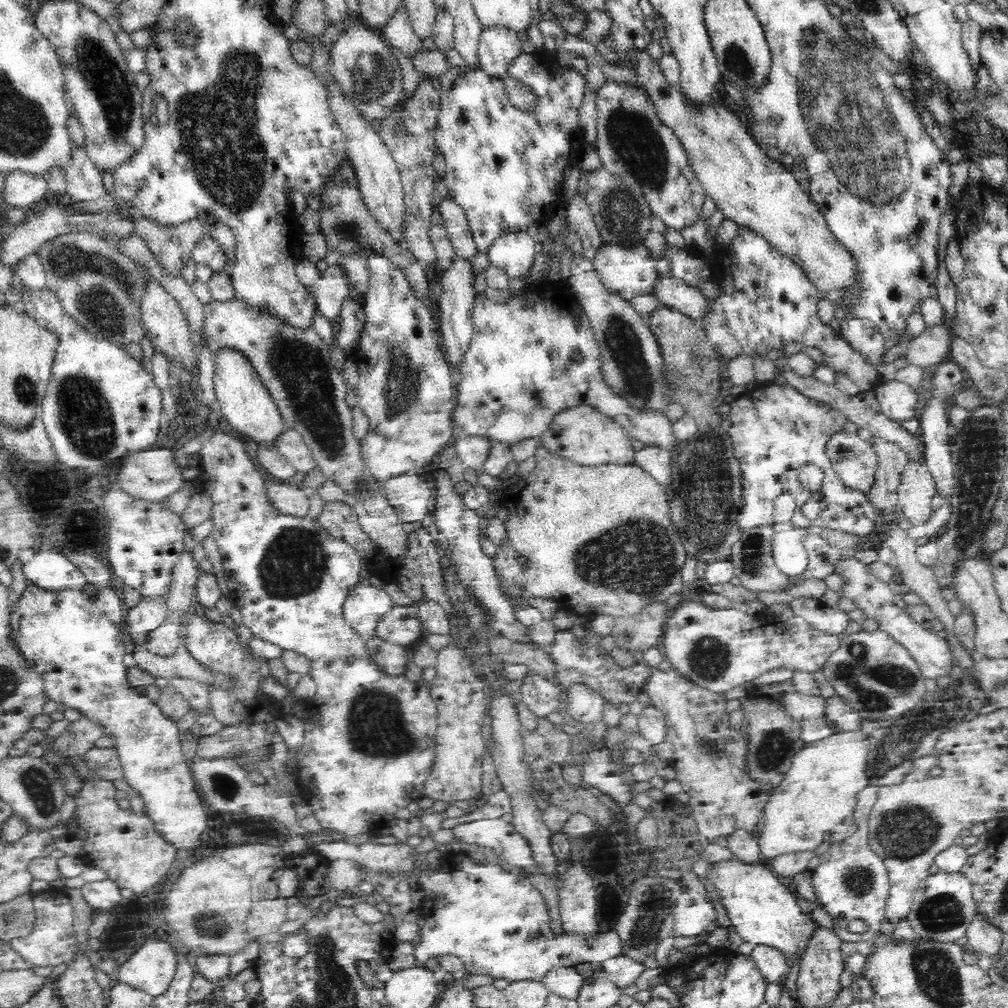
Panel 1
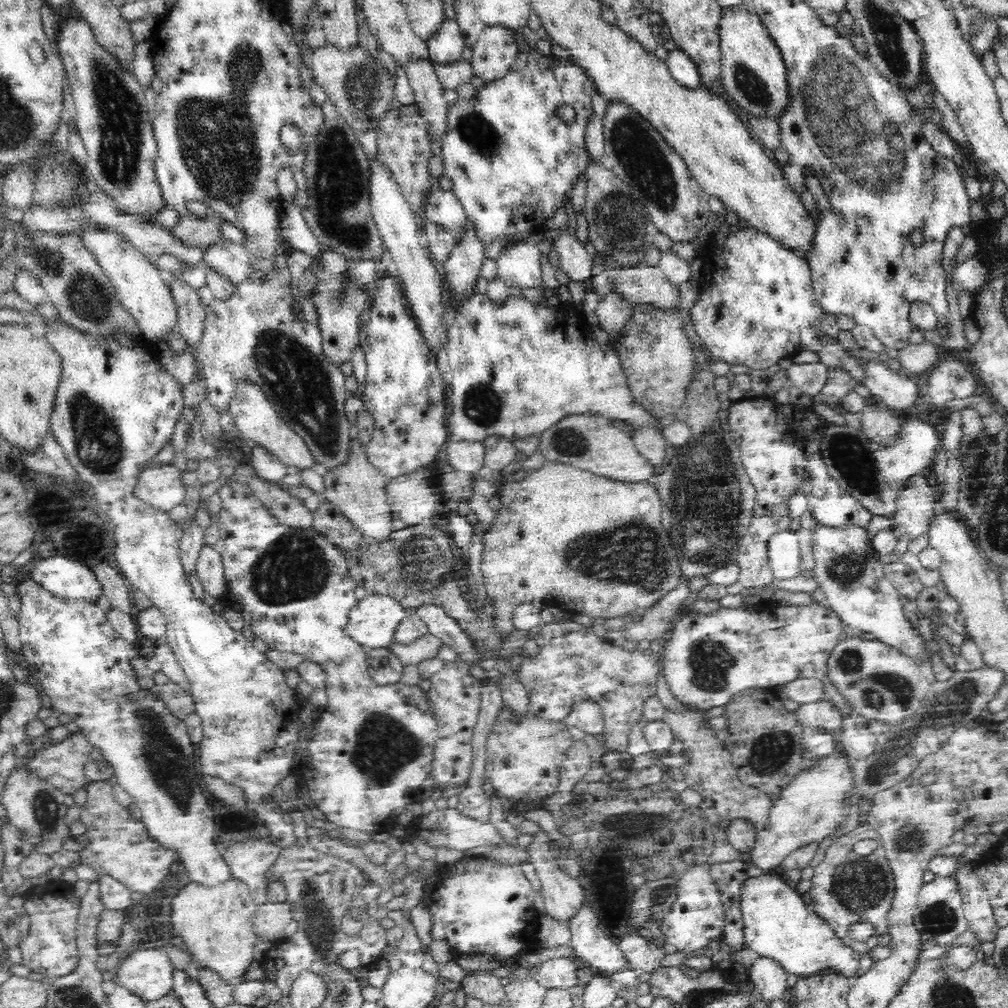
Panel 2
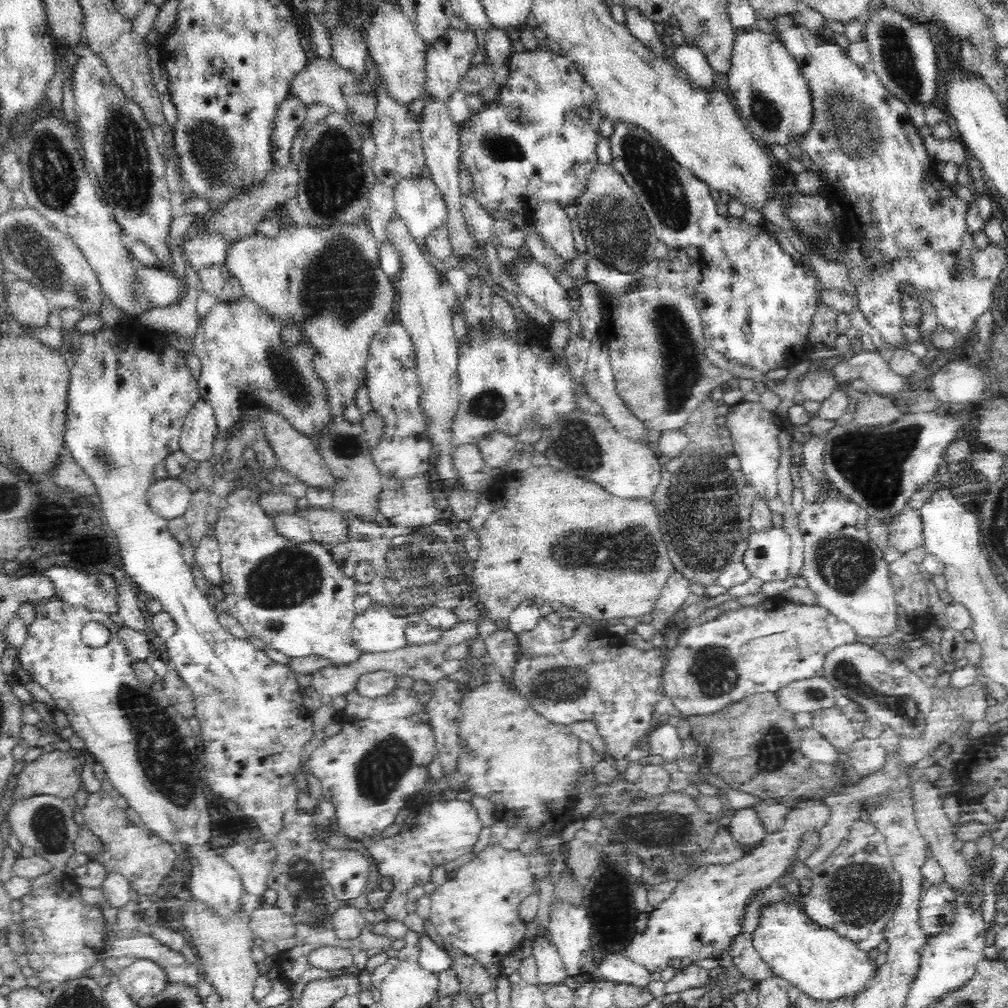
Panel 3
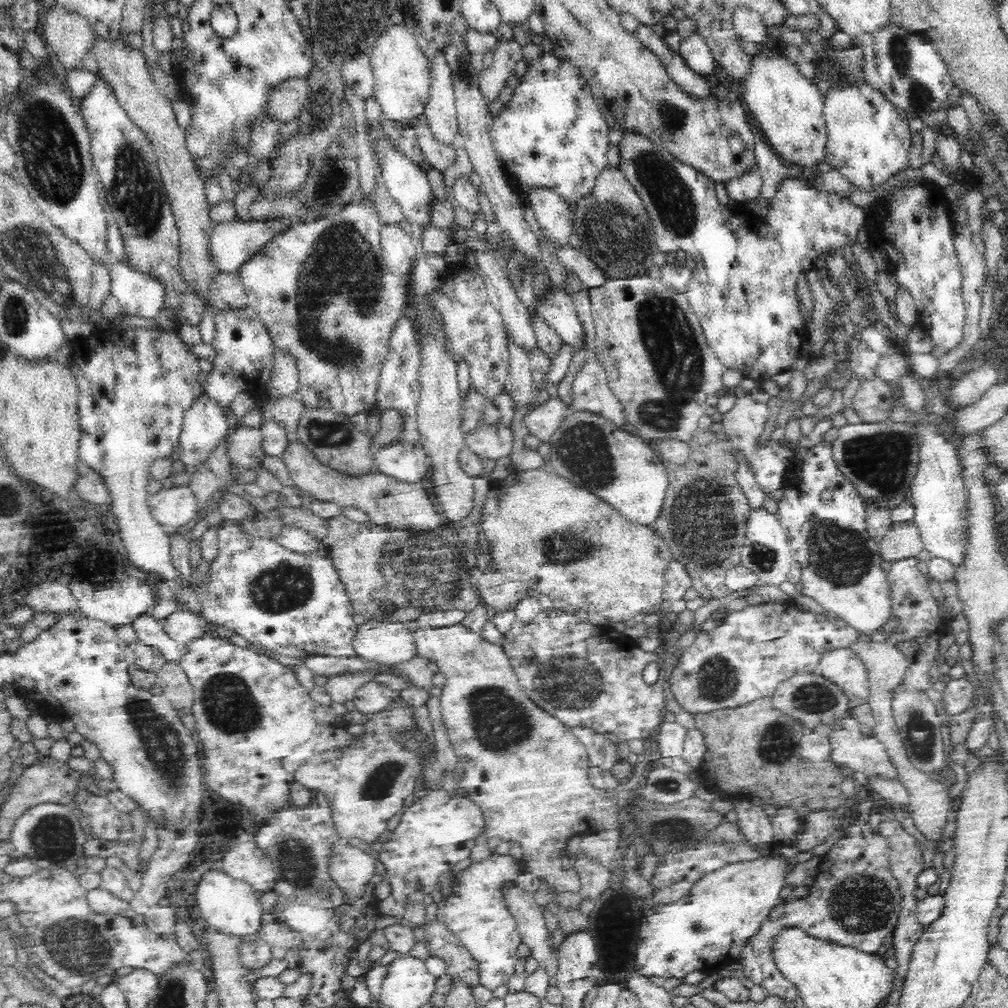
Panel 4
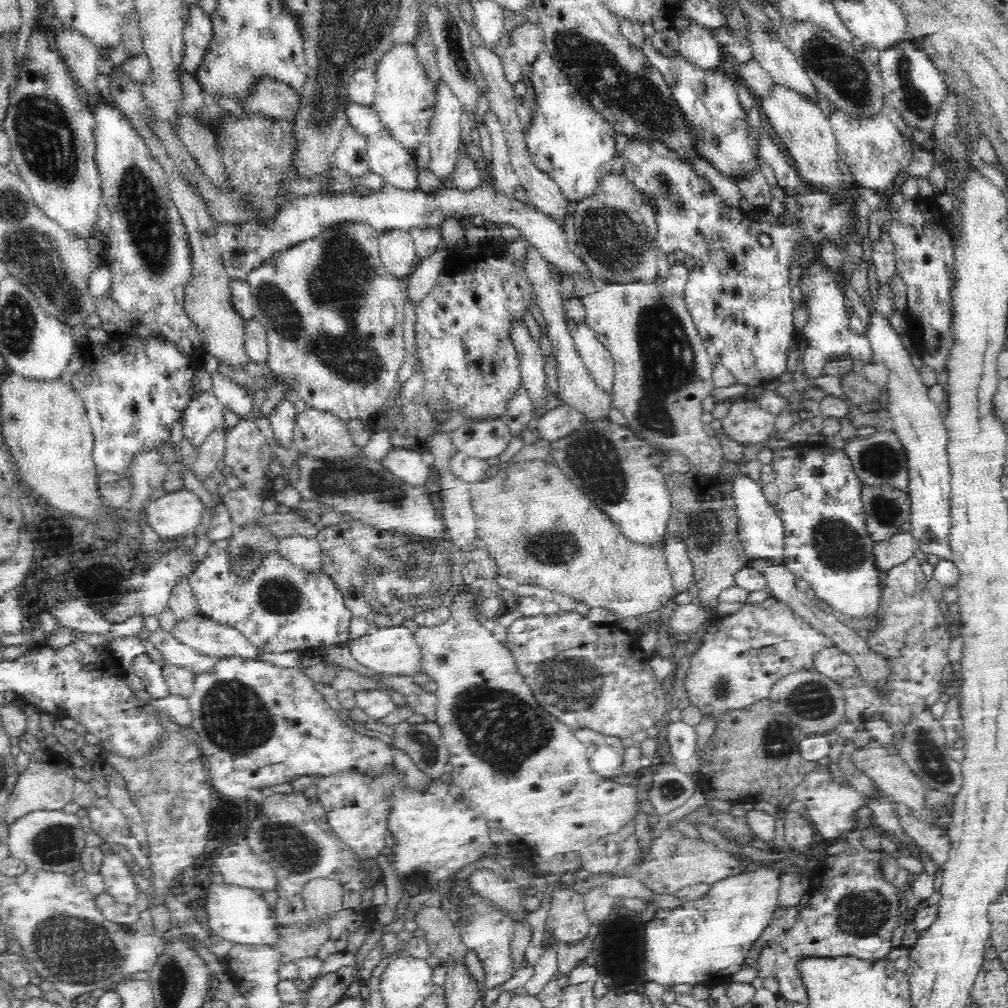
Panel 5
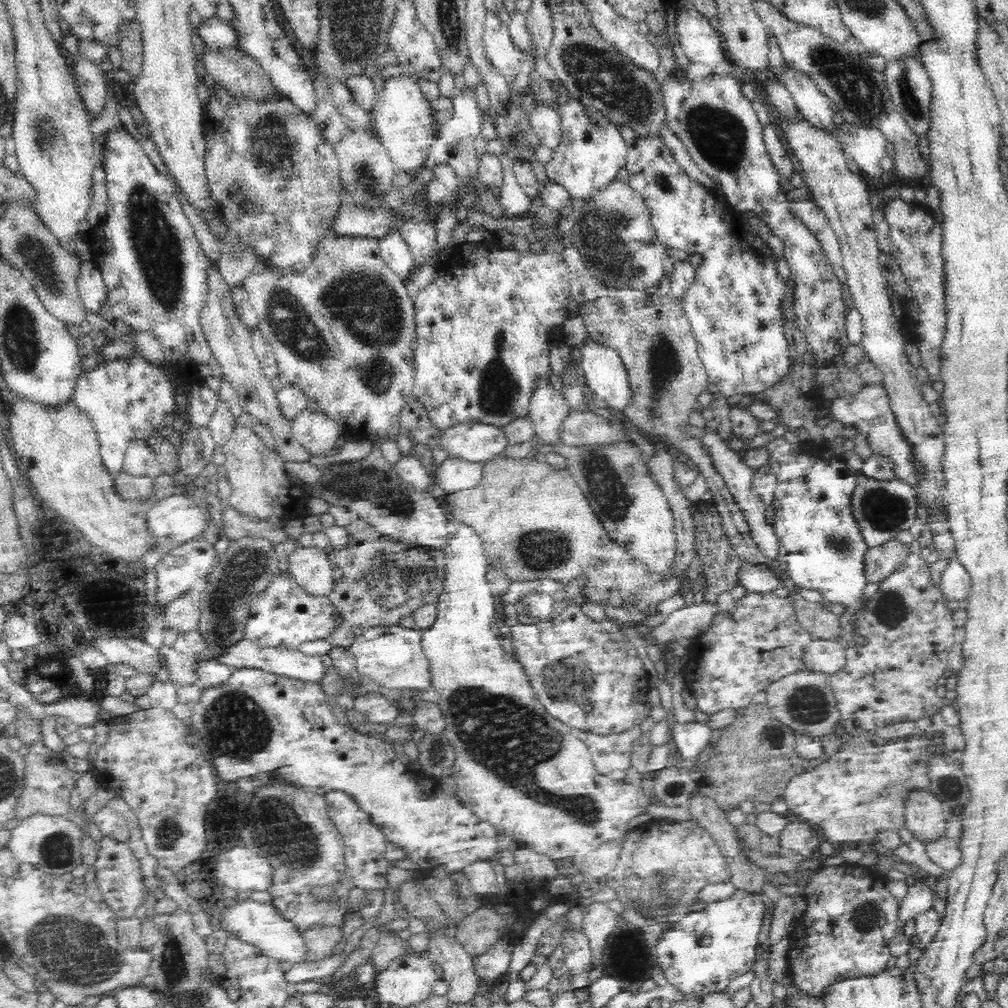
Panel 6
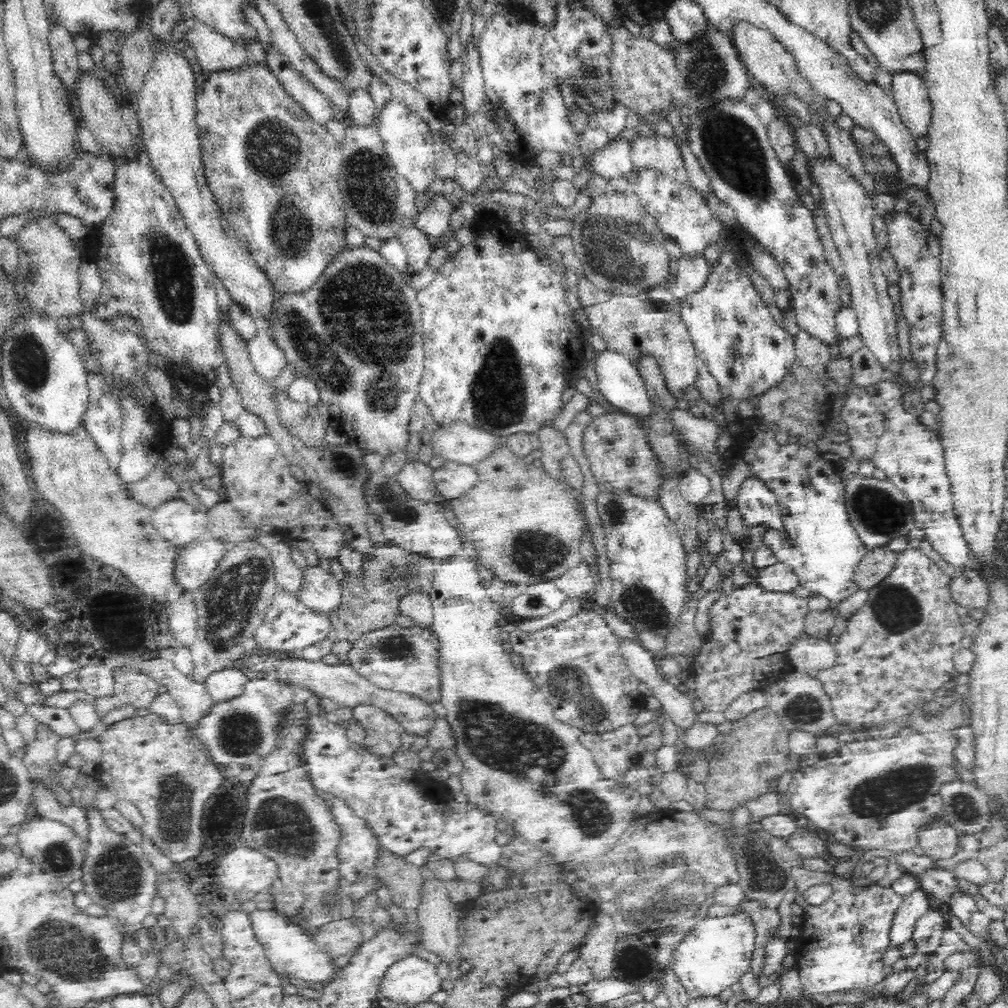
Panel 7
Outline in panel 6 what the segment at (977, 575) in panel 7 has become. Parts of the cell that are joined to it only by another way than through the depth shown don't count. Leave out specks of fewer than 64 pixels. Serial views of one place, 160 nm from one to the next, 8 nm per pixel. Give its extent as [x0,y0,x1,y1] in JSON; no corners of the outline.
[939,559,973,605]

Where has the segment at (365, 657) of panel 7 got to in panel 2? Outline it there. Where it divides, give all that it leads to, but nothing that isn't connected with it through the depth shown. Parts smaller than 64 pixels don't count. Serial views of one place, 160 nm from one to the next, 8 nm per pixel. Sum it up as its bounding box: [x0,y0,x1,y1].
[347,594,407,648]

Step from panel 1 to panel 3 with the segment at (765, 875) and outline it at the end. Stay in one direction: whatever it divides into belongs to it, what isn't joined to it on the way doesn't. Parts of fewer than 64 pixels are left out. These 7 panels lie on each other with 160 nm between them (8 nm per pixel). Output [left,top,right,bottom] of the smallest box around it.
[752,898,878,1002]

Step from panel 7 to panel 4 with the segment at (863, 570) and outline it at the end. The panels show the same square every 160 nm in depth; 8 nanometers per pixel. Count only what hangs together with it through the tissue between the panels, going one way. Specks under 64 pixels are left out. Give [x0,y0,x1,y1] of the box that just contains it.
[879,521,923,563]

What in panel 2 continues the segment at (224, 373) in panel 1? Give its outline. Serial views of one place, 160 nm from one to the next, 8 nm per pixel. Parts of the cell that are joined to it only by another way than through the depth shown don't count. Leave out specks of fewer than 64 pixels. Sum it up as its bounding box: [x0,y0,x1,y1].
[229,382,320,471]

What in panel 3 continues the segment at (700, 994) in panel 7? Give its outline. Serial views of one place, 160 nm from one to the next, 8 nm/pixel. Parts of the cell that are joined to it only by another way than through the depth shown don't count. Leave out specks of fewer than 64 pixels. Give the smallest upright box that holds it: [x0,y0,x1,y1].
[625,799,830,973]

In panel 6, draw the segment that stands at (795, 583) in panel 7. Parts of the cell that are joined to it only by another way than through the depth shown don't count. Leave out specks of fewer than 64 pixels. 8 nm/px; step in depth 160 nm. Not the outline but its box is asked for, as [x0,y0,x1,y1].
[738,561,783,594]

